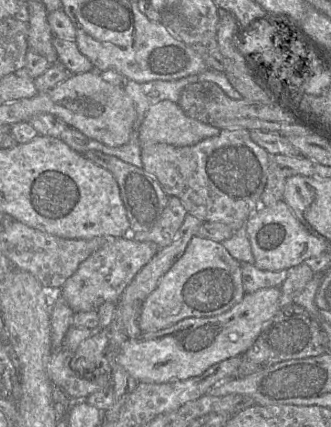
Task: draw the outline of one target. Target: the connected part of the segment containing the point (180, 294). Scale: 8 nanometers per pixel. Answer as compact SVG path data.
M194 236L184 254L143 302L137 323L142 332L155 332L186 318L213 317L230 310L245 294L240 263L221 243Z

